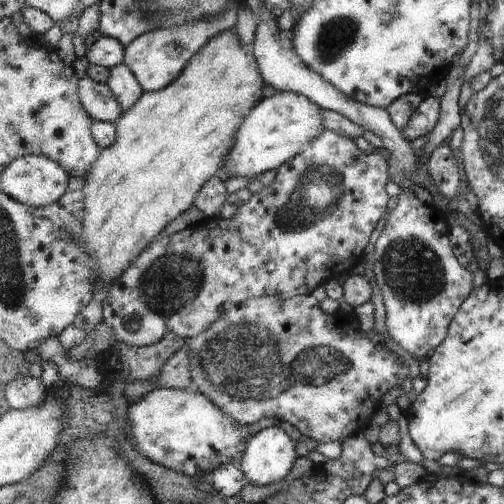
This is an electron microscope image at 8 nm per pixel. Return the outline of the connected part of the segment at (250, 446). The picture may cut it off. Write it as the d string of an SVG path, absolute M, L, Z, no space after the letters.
M280 426L252 435L238 463L247 483L268 486L284 480L298 457L293 442Z

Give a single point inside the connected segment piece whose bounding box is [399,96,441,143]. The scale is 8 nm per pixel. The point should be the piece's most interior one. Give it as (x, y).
(427, 114)

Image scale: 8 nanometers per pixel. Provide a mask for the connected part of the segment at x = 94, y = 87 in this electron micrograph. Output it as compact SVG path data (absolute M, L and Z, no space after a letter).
M86 74L80 81L79 93L80 98L83 100L84 106L87 108L90 116L92 116L95 121L116 123L117 120L120 120L122 115L125 113L122 108L122 104L120 104L120 101L116 98L115 92L112 90L111 85L94 80L94 78L88 74Z

